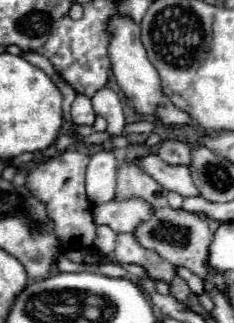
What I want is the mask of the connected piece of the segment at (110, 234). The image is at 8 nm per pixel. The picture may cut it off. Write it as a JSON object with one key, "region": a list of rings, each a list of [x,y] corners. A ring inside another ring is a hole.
{"region":[[[99,225],[97,237],[95,237],[95,249],[103,255],[111,255],[115,249],[115,239],[117,239],[117,233],[113,229],[109,229],[107,225]]]}

